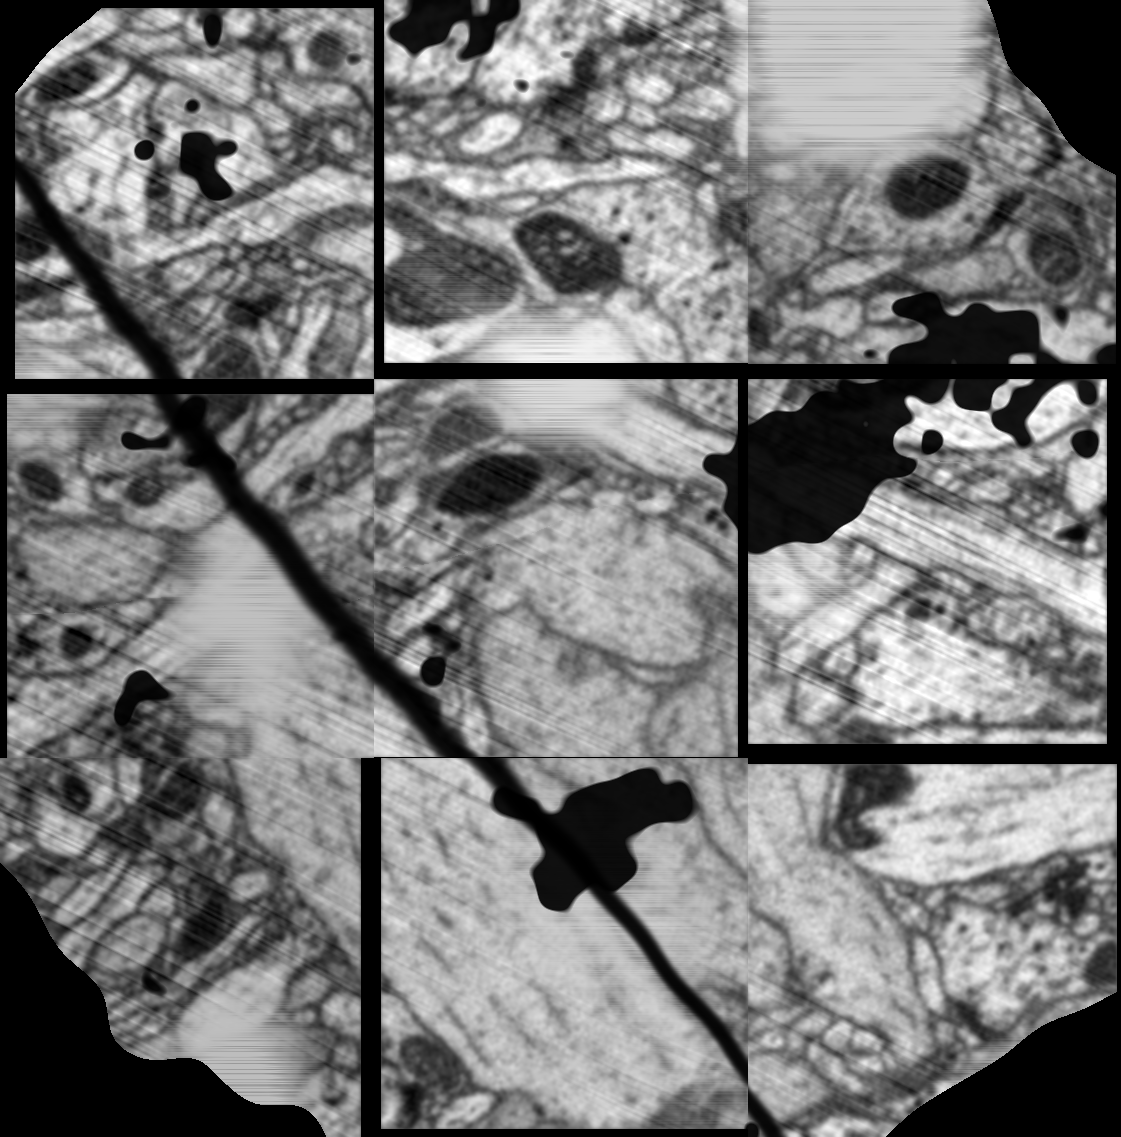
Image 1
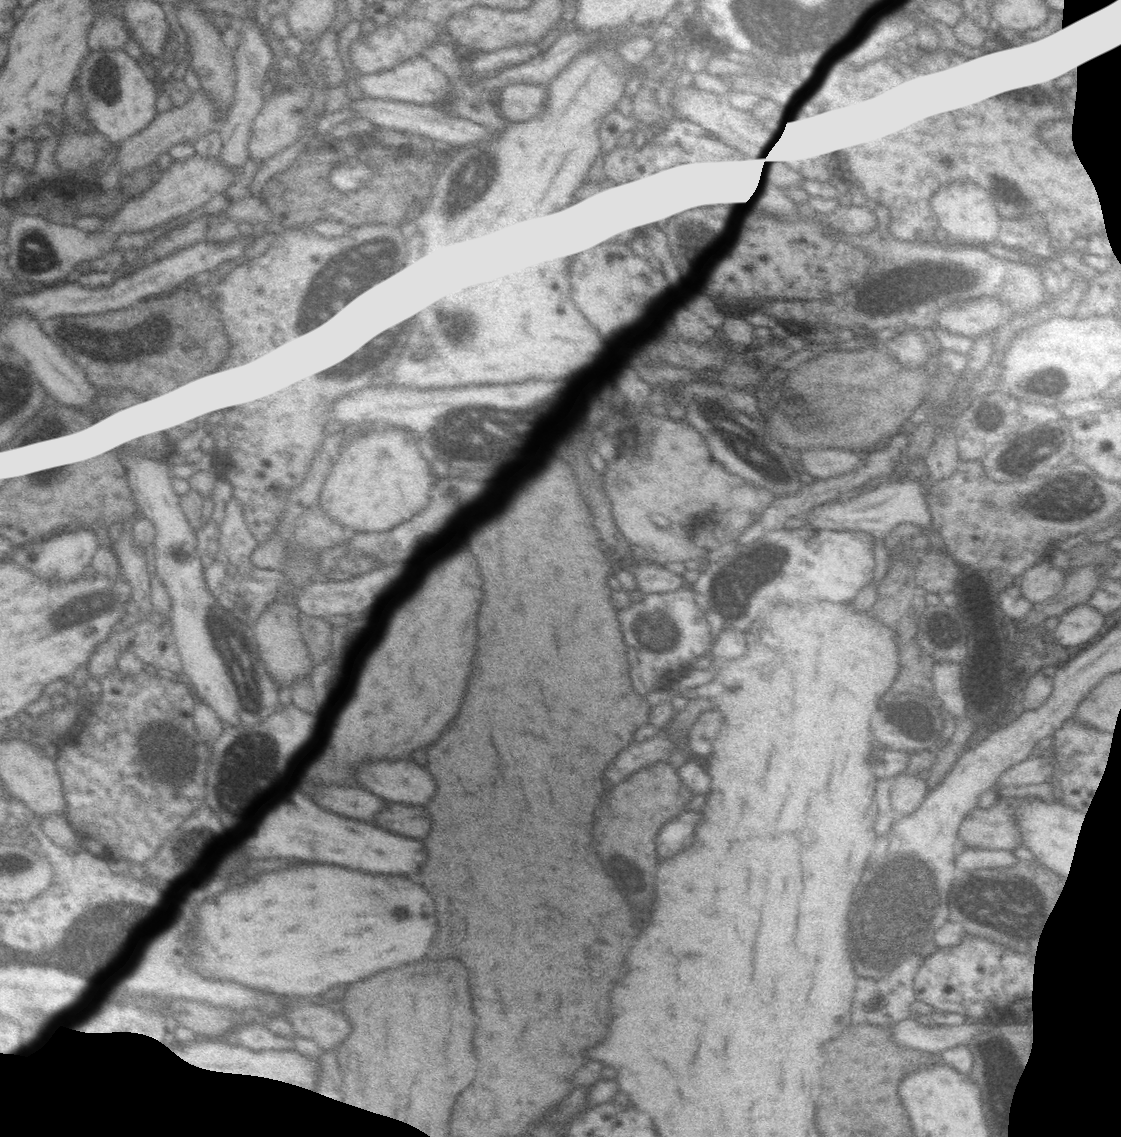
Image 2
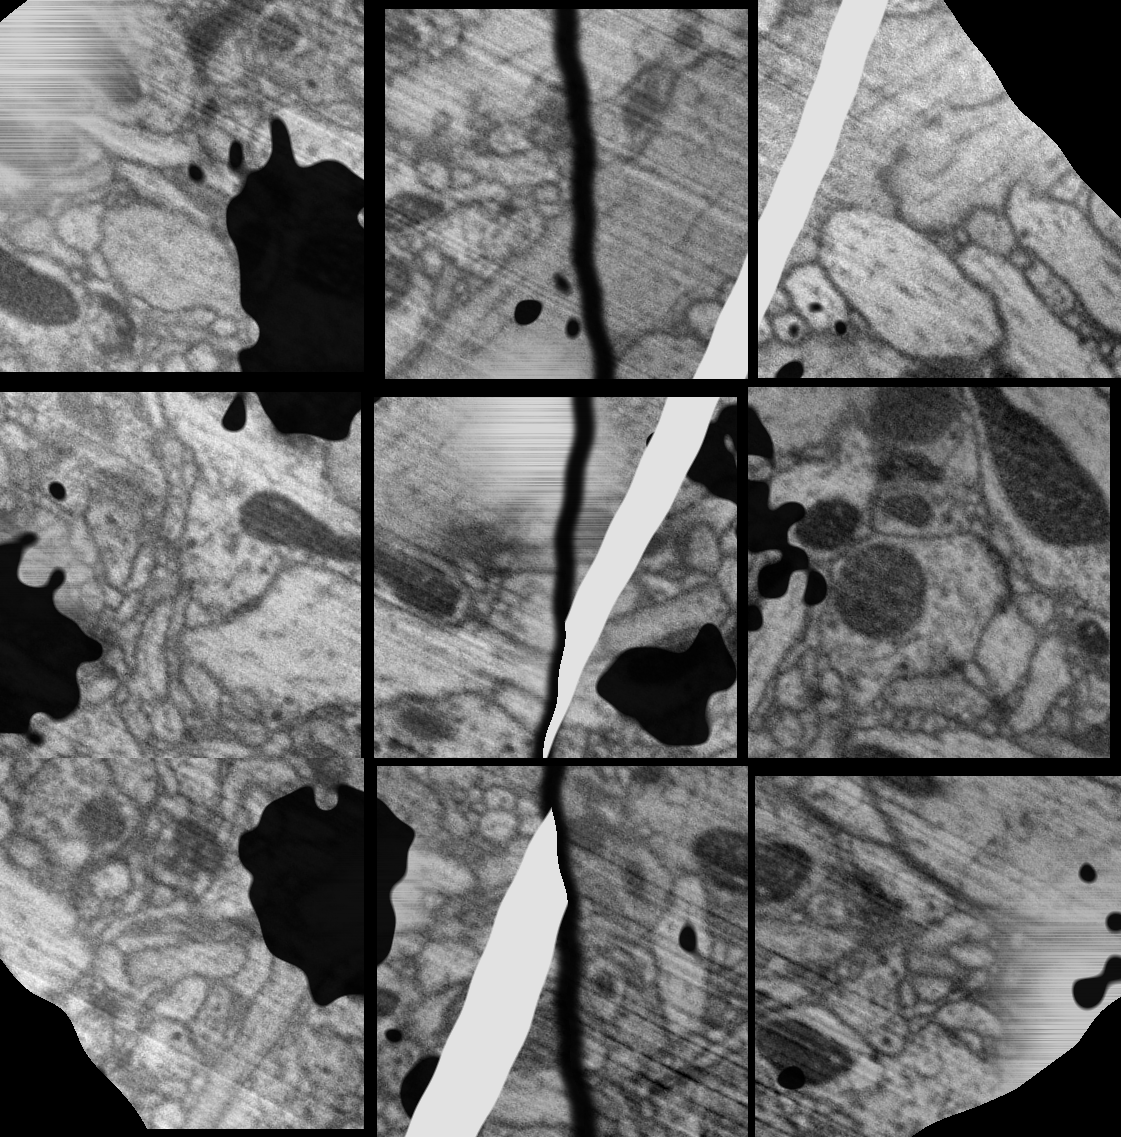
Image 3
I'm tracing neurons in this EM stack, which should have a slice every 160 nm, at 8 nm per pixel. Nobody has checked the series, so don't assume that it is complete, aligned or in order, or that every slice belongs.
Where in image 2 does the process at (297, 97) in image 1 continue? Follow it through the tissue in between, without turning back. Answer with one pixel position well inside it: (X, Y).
(482, 29)

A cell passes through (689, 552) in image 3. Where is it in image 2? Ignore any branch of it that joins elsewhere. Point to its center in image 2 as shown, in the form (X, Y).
(316, 632)

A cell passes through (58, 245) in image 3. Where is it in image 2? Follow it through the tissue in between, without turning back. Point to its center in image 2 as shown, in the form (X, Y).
(969, 319)

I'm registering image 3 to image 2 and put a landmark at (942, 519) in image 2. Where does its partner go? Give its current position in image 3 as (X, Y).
(170, 110)

